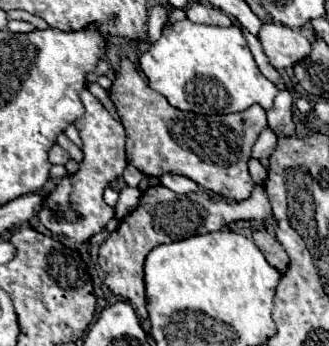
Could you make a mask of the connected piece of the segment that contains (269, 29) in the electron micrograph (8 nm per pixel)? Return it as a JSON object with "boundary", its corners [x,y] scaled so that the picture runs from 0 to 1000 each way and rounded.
{"boundary":[[[799,66],[781,113],[812,159],[812,176],[836,199],[897,188],[909,171],[921,171],[921,159],[933,159],[933,147],[945,147],[939,113],[915,90],[854,66]]]}

